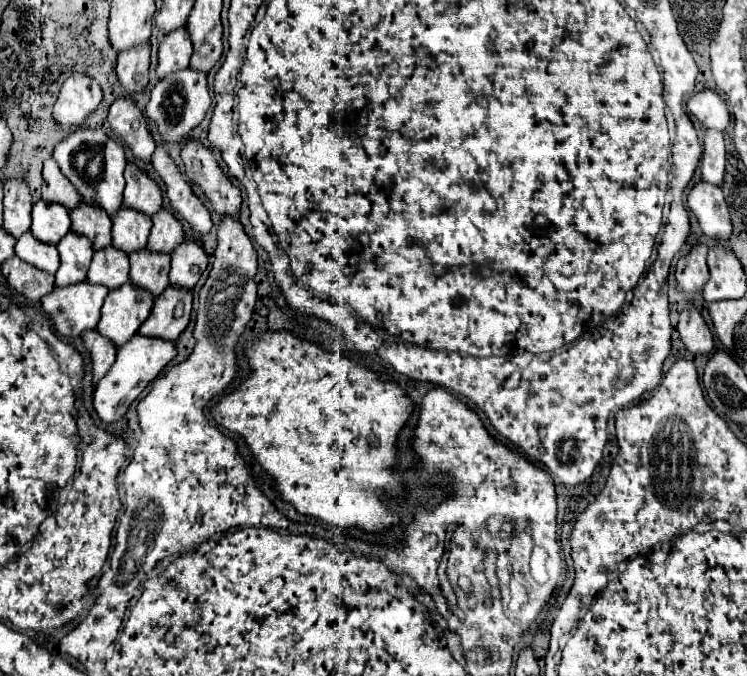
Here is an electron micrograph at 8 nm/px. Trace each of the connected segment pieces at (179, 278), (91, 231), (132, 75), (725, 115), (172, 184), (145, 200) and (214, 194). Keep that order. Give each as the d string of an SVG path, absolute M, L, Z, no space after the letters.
M183 237L181 247L177 247L177 251L171 255L169 283L193 289L205 267L207 267L207 255L203 251L203 245L197 239Z
M81 203L73 211L69 211L71 217L71 231L77 231L93 241L93 249L101 249L111 243L111 219L101 211L101 207L95 207L95 203Z
M151 45L133 47L133 51L121 51L117 57L117 77L127 93L143 91L149 81L149 53Z
M703 89L699 93L695 93L689 101L687 101L687 109L695 115L695 119L709 129L719 129L725 131L729 125L729 109L727 103L711 89Z
M161 145L155 147L151 163L153 163L153 167L157 169L157 173L161 175L161 179L167 185L167 197L171 199L173 211L179 217L183 217L185 221L191 223L193 233L197 237L201 237L203 233L207 233L213 227L207 207L193 193L191 185L183 179L183 175L179 173L179 167L173 163L173 159L167 155L167 151Z
M127 161L125 181L127 181L125 197L123 197L125 205L129 205L131 209L137 209L149 217L161 209L161 203L163 203L161 187L155 183L155 179L151 175L141 171L133 161Z
M187 139L181 149L181 159L185 163L187 177L191 177L203 189L213 209L219 215L237 217L241 207L241 189L235 187L231 179L221 171L211 149L195 139Z

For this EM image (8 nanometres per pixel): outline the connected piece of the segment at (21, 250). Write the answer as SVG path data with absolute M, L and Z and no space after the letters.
M27 231L27 235L21 235L15 245L15 253L27 261L33 263L35 267L47 271L47 273L57 273L59 269L59 253L53 243L41 243L39 239L33 239L33 235Z

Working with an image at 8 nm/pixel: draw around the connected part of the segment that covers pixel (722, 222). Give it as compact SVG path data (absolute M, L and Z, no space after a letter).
M705 181L695 183L687 197L687 205L699 219L699 225L705 235L717 239L727 239L731 235L731 217L725 195L719 185L713 187Z

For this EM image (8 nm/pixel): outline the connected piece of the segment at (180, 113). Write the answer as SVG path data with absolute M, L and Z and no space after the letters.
M187 67L187 71L177 71L173 75L167 75L165 79L159 79L151 87L151 101L147 103L145 115L151 121L155 121L163 141L181 141L185 133L191 133L191 129L203 121L209 105L211 105L211 95L209 95L207 73L193 71L191 67Z

